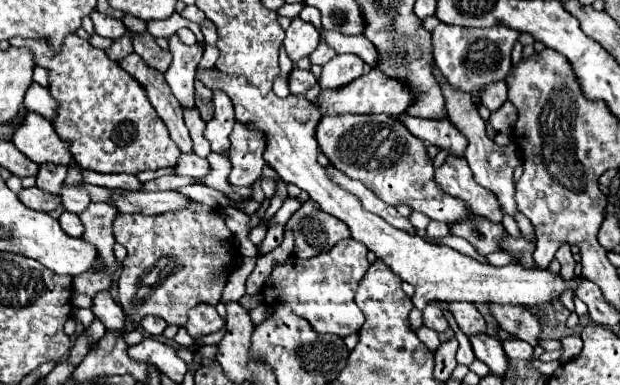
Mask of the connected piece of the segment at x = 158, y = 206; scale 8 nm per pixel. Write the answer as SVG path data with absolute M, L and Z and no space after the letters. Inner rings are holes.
M121 191L111 195L119 213L143 213L157 215L165 211L177 211L189 201L177 191Z

